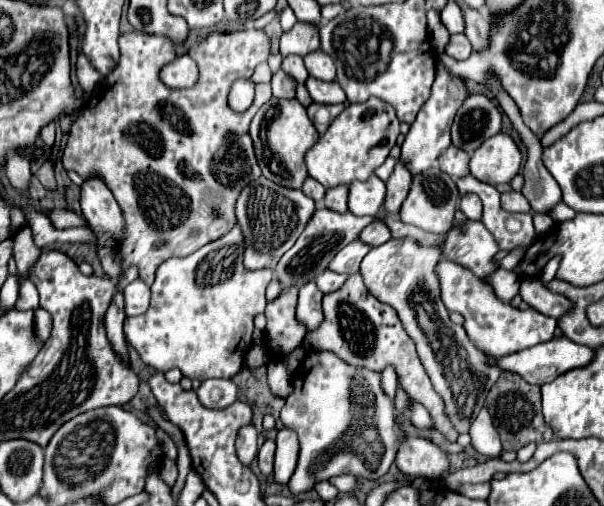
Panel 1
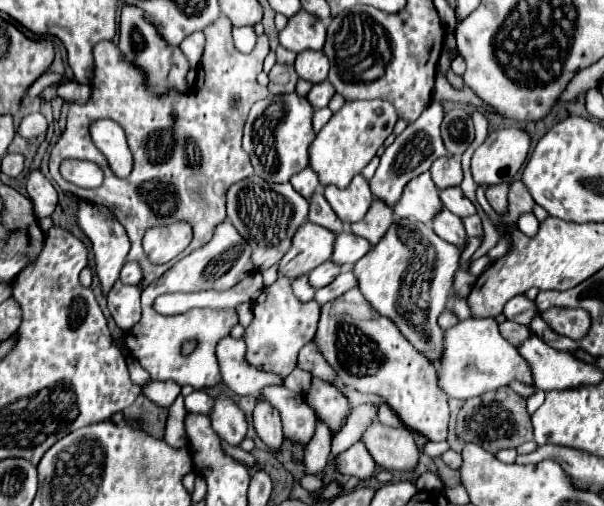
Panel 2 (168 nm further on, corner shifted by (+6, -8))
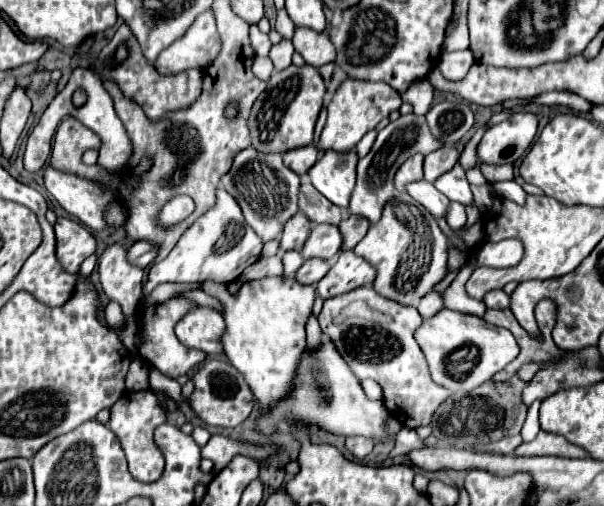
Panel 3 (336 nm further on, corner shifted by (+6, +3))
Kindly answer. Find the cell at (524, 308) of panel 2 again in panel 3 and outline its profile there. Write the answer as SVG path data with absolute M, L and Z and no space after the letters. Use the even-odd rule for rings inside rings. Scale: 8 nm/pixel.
M493 290L483 298L483 302L487 304L487 308L509 308L509 294L505 294L503 290Z

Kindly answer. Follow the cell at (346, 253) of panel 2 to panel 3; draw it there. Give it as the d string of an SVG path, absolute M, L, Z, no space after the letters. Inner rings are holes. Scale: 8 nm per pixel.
M315 224L303 246L303 258L331 260L341 252L341 232L333 224Z

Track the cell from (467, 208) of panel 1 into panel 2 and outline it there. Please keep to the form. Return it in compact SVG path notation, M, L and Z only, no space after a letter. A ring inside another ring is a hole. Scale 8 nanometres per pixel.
M449 187L443 189L439 195L443 207L447 207L451 213L455 213L457 217L469 217L477 213L477 207L463 195L461 187Z

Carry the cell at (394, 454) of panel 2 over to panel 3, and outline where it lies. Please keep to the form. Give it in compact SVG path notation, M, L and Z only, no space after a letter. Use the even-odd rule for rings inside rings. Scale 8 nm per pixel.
M325 342L319 346L317 352L305 354L301 358L293 392L259 420L257 430L265 434L275 434L279 428L277 420L301 420L317 428L325 428L331 434L363 436L371 438L373 442L387 442L391 438L387 432L389 418L391 414L383 406L383 402L367 400L359 380L351 374L349 366L339 356L333 342Z

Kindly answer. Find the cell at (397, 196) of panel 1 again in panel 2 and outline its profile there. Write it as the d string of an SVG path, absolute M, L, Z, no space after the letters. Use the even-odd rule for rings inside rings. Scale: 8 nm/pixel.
M373 203L367 215L363 217L363 223L361 221L351 223L349 229L353 235L359 235L367 239L371 245L375 245L385 235L391 221L393 221L393 209L385 207L385 203Z

